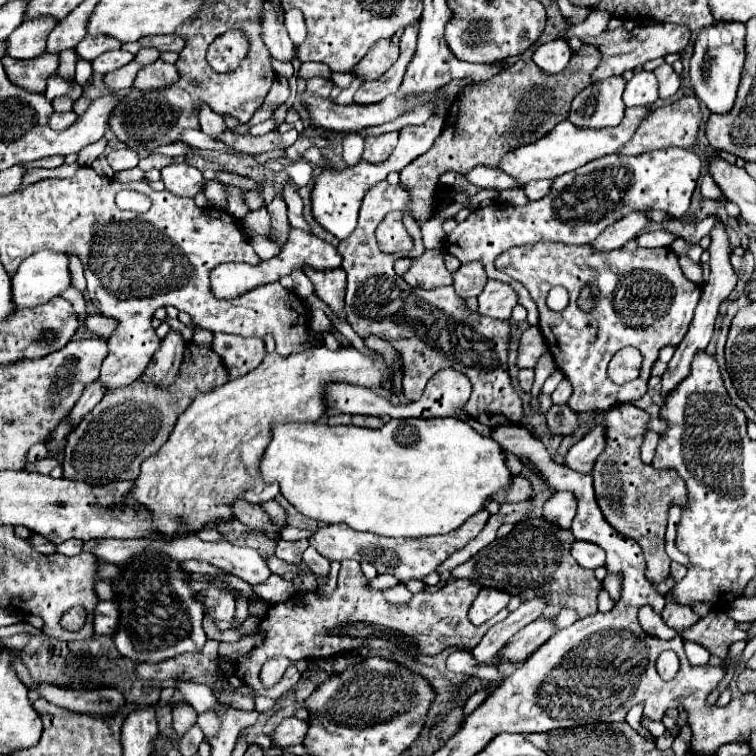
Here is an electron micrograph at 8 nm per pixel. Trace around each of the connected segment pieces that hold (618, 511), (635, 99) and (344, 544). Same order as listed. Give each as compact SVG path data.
M619 404L607 412L597 412L593 418L593 426L605 428L605 450L599 454L593 466L593 488L597 504L605 516L605 520L621 534L637 540L643 548L647 570L645 578L651 584L663 582L669 576L671 558L665 552L665 528L667 528L667 510L671 504L683 506L683 498L687 496L687 488L675 474L663 474L663 470L655 470L649 464L643 464L639 458L639 448L645 436L645 426L649 422L649 414L633 404Z
M637 72L633 78L627 82L625 92L623 92L623 102L625 106L651 106L657 102L657 82L653 72Z
M479 510L451 534L439 534L431 538L387 538L387 536L377 536L371 532L355 532L343 524L333 524L333 526L319 528L309 538L309 542L321 556L329 560L345 560L345 558L355 558L359 562L365 560L373 564L379 574L393 574L399 582L413 580L413 578L421 580L423 576L431 574L441 562L445 562L455 550L463 548L469 540L473 540L483 530L489 516L491 514L487 510Z

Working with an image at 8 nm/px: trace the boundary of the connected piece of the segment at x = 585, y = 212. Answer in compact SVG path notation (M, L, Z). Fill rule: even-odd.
M667 148L655 150L639 156L609 154L587 162L579 170L567 172L555 180L555 186L547 198L529 202L525 206L511 206L495 202L485 208L477 208L469 214L465 222L445 236L447 252L459 258L463 264L479 260L485 266L487 278L507 282L519 296L519 304L527 310L527 322L531 326L539 324L539 312L533 304L527 288L515 282L511 276L495 270L493 260L497 254L519 246L535 242L563 242L563 244L587 244L593 242L607 226L627 216L629 212L663 210L675 218L681 218L689 210L691 194L697 186L701 172L701 160L693 150ZM677 170L677 174L673 172Z

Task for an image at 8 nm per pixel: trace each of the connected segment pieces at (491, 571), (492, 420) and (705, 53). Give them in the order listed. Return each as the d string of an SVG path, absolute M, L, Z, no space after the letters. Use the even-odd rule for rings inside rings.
M533 518L515 524L509 536L493 540L471 560L453 568L451 578L465 578L477 582L481 588L495 588L513 596L521 596L523 602L543 598L549 606L559 604L573 608L577 612L577 618L585 618L597 612L597 594L603 586L593 576L593 570L575 566L575 560L569 554L571 542L575 542L571 530L559 530L541 518Z
M387 180L377 182L375 186L371 186L371 190L367 190L367 194L363 198L357 230L337 246L337 250L345 262L343 270L347 272L347 288L345 288L347 322L361 338L375 334L375 336L387 340L401 354L401 364L405 370L403 372L403 394L409 402L415 402L421 398L427 380L435 372L439 372L447 366L453 366L455 370L463 372L467 378L471 378L473 392L465 405L465 410L473 420L477 420L479 424L483 424L491 430L499 428L499 426L521 424L523 422L523 402L521 402L519 394L515 392L511 378L509 378L509 370L507 370L509 320L491 320L481 314L471 314L471 310L467 310L467 306L465 306L465 300L459 298L451 286L433 288L433 290L421 290L421 288L407 286L407 282L403 282L391 266L395 262L395 254L387 254L387 252L379 250L377 240L375 240L375 228L385 218L385 214L389 214L397 208L405 208L407 202L409 202L409 194L401 186L391 186L391 184L387 184ZM453 360L471 360L471 368L467 368L459 362L453 362Z
M719 22L703 28L695 38L695 48L691 56L691 86L695 96L717 114L731 110L743 70L743 34L746 34L745 23Z

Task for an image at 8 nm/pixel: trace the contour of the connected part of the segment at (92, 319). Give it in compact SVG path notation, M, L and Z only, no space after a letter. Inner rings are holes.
M95 314L95 316L89 316L89 318L85 320L85 326L87 326L93 334L103 336L103 338L109 338L109 334L115 332L115 326L117 326L117 324L119 324L119 322L117 322L115 318L107 318L107 316L103 316L103 314Z

